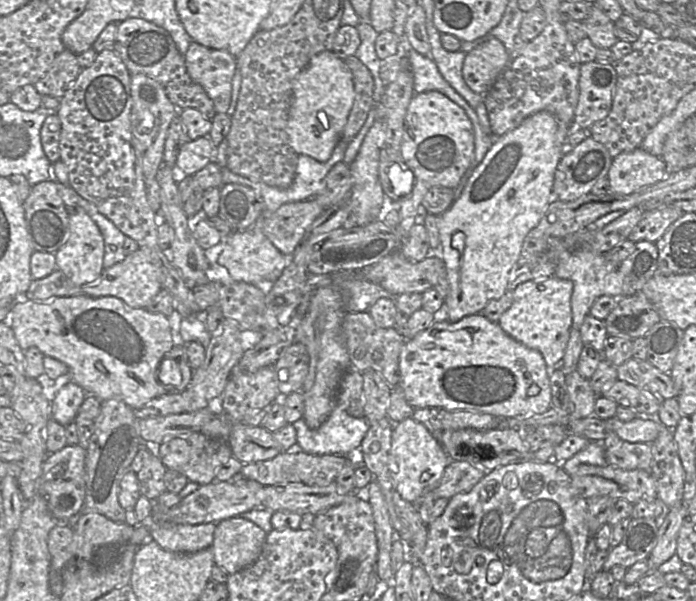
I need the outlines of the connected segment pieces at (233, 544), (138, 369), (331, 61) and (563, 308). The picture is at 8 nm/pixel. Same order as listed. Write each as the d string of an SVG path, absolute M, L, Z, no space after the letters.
M239 517L215 525L211 545L214 564L227 575L244 570L258 559L267 535L260 527Z
M76 295L49 301L18 299L7 321L20 348L38 348L66 364L73 382L101 401L118 399L130 408L169 394L157 379L157 370L174 347L169 317L133 308L115 296Z
M322 51L294 78L286 132L297 155L326 162L341 138L354 100L352 74L344 60L332 51Z
M556 276L544 279L542 283L528 280L512 291L512 305L497 321L501 329L510 337L537 350L543 356L548 369L561 363L572 328L571 296L573 282Z

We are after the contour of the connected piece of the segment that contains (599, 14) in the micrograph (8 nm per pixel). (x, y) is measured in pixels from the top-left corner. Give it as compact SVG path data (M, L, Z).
M597 4L590 5L589 14L582 21L587 37L598 49L610 49L619 40L614 32L615 24Z

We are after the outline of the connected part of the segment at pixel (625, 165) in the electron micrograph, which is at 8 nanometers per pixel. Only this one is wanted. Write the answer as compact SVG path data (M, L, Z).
M638 147L613 158L607 175L610 194L630 195L663 180L667 175L667 166L661 157Z

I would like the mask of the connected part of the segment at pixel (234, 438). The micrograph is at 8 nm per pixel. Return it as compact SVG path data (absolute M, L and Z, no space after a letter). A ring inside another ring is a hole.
M234 423L226 443L242 466L260 461L271 460L282 453L273 434L262 426L253 427Z

